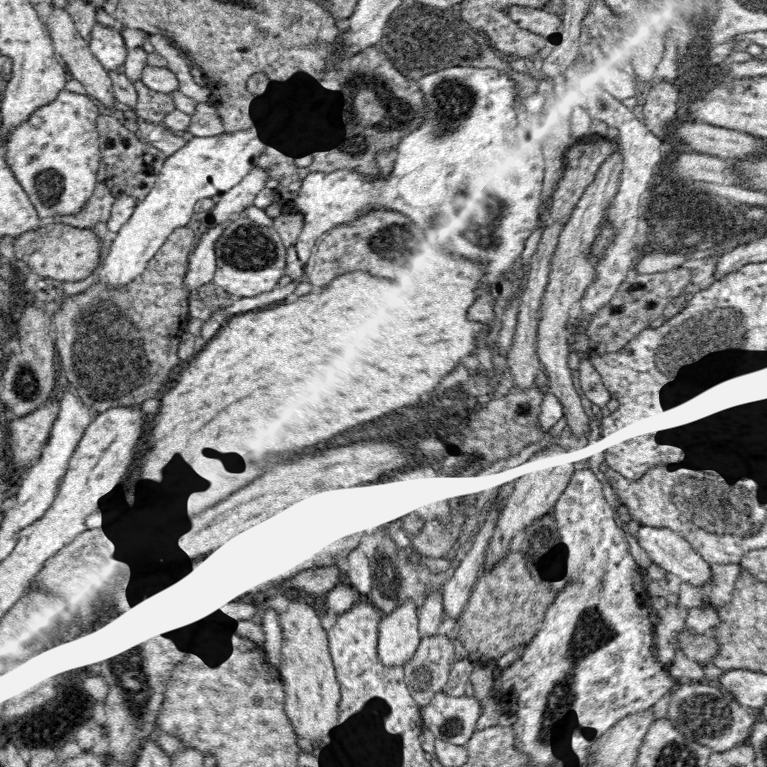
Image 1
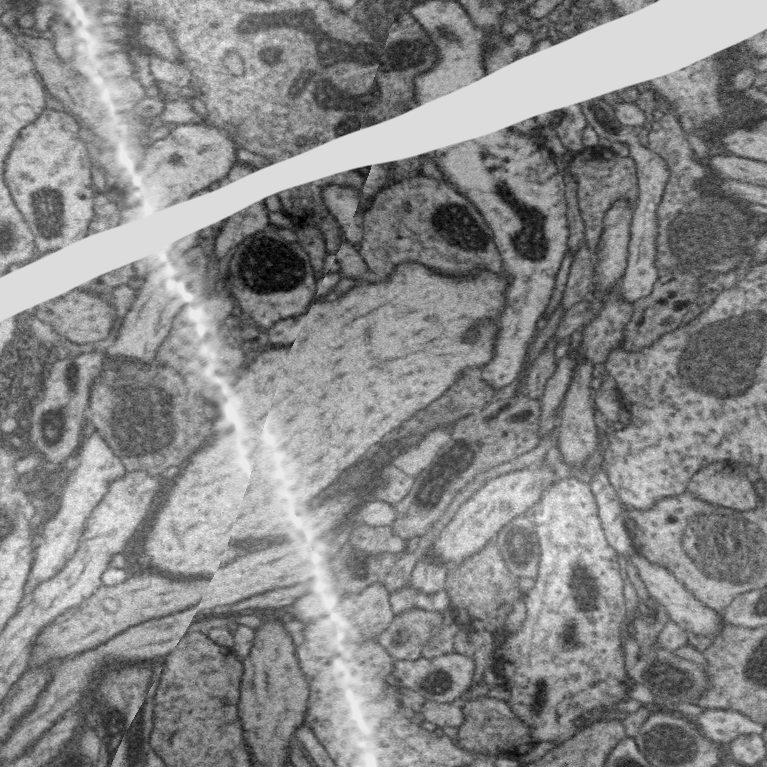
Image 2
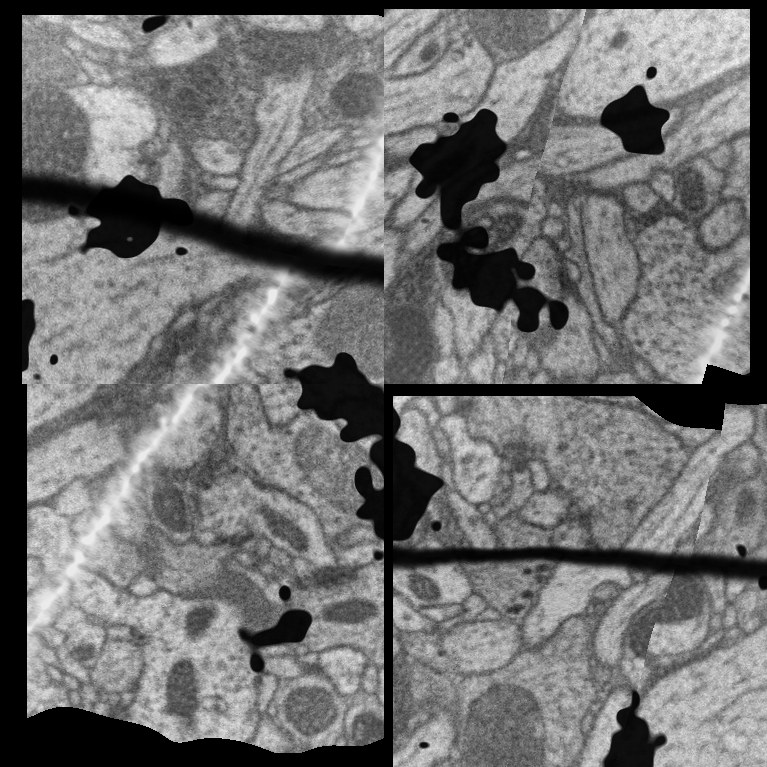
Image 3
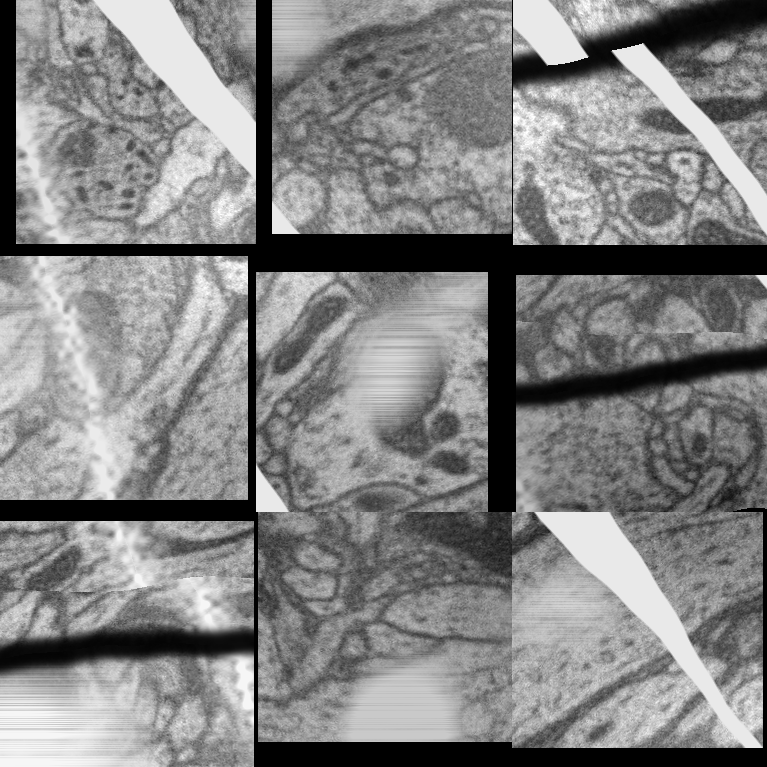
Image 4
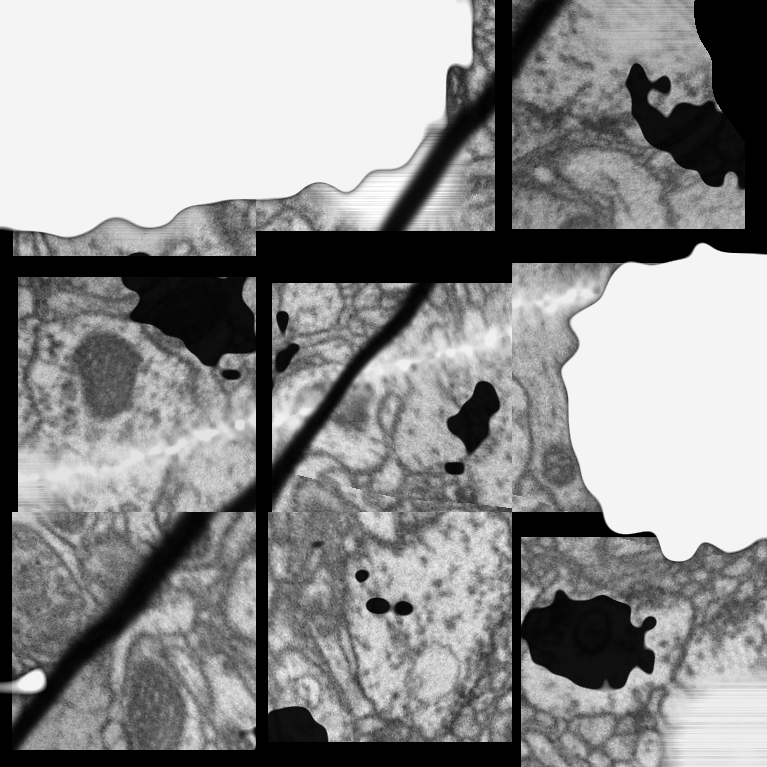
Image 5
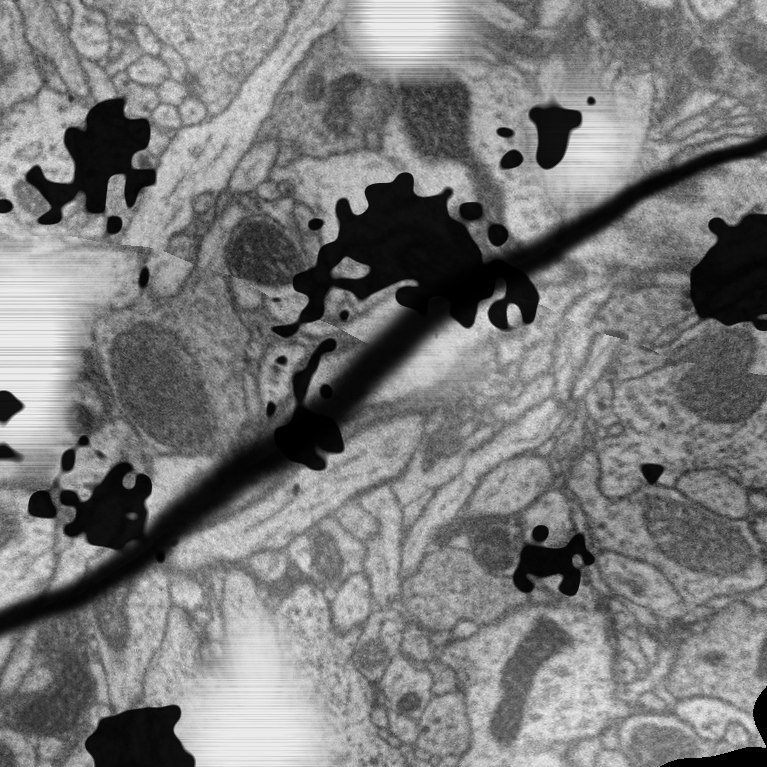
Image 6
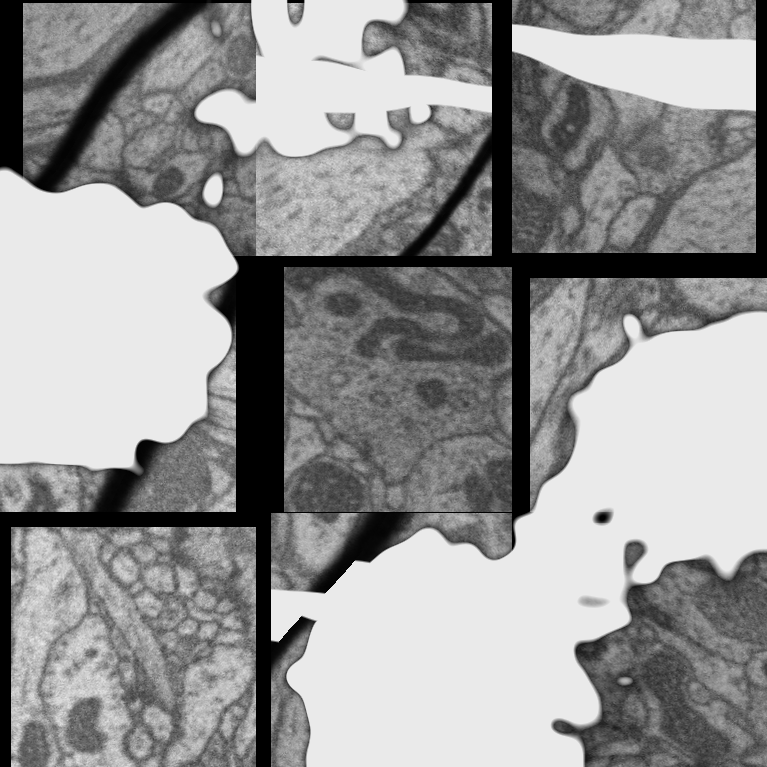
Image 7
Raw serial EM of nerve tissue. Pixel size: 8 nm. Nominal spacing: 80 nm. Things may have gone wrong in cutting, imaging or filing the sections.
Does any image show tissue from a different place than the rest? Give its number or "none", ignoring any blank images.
5

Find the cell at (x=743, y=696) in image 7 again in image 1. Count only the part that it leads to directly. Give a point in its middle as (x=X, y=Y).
(x=664, y=547)

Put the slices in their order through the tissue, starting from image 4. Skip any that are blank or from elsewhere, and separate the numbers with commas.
4, 3, 6, 1, 2, 7

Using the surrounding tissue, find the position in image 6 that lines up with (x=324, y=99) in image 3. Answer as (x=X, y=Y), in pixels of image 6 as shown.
(x=672, y=67)

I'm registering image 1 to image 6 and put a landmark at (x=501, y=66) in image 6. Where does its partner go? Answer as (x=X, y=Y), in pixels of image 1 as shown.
(x=517, y=63)

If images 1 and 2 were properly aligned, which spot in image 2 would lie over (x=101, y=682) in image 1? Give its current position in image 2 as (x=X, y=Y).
(x=92, y=737)

